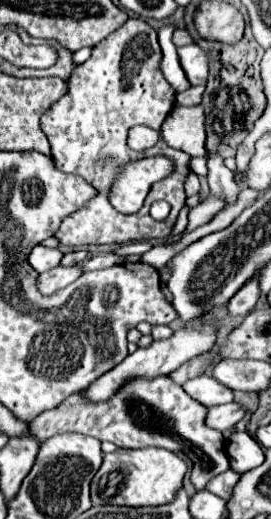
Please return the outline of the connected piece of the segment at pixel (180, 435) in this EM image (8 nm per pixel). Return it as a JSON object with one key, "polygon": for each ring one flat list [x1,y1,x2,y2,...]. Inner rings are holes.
{"polygon":[[158,376,154,380,130,380,130,384,126,384,126,388,118,388,118,394,114,394,110,400,98,404,82,400,82,392,86,390,68,396,62,404,58,404,58,408,42,412,42,416,30,420,28,428,40,442,60,432,82,432,98,440,114,442,118,448,154,446,182,452,192,460,190,476,196,490,206,490,206,484,214,476,230,470,224,434,214,428,206,428,208,408,186,396,186,392,168,380,168,376]]}

